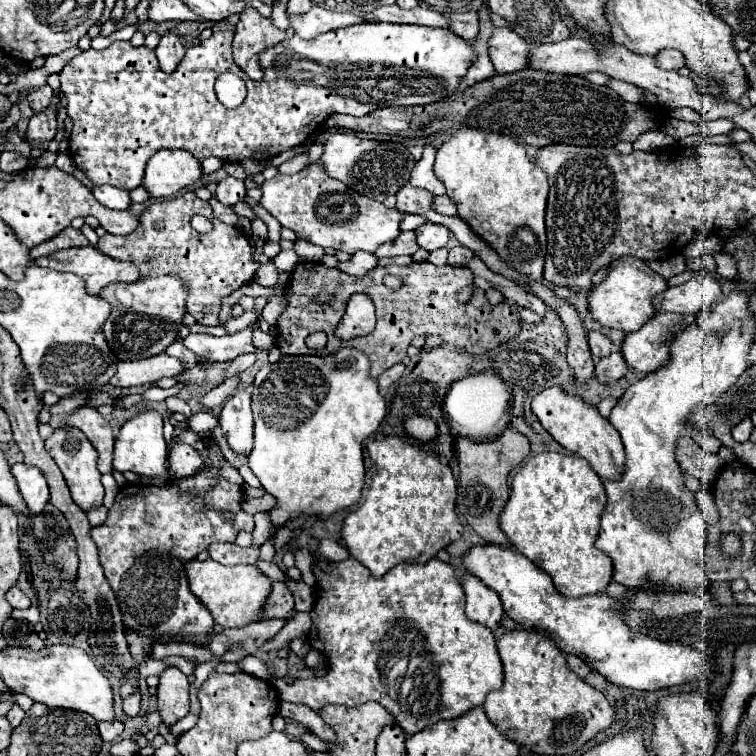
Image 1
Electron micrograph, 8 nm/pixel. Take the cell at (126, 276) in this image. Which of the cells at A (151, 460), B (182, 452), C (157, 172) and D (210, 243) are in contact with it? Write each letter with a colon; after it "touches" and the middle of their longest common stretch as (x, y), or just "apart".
A: apart
B: apart
C: apart
D: touches (120, 260)

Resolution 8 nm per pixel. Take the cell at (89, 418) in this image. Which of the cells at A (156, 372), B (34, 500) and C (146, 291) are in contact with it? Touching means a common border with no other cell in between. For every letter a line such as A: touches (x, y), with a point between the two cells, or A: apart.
A: apart
B: apart
C: apart

